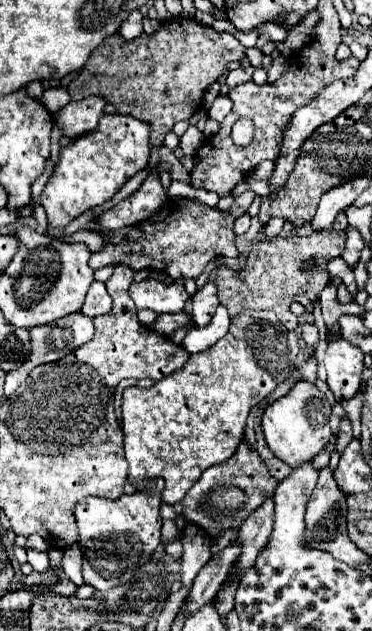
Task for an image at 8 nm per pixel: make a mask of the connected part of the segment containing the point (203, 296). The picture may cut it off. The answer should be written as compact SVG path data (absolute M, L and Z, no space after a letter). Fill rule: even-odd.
M208 282L204 288L200 288L192 296L192 314L194 314L194 324L198 328L210 324L216 308L218 308L218 296L216 296L216 284Z

